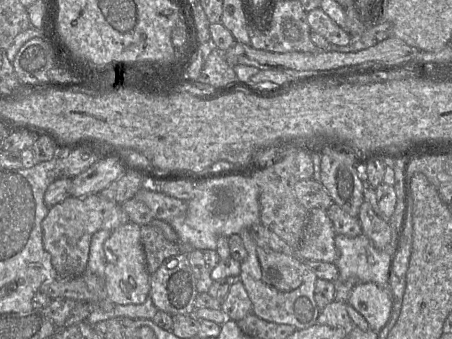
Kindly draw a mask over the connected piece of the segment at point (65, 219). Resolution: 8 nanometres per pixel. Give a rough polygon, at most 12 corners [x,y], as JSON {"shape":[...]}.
{"shape":[[101,194],[70,196],[42,221],[59,278],[87,272],[99,230],[129,222]]}

